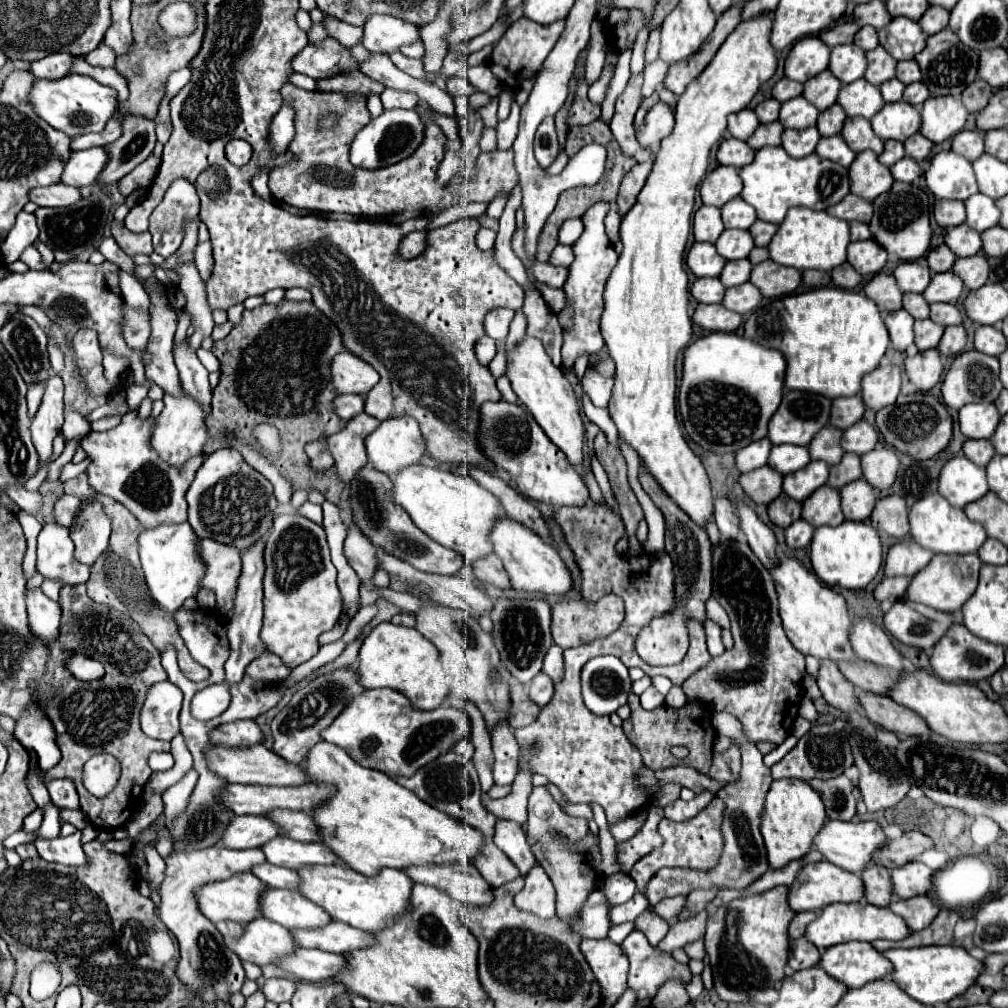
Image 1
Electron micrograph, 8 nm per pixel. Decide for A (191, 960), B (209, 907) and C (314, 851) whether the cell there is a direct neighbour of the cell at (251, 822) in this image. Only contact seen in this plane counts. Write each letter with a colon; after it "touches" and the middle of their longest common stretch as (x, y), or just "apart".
A: touches (237, 849)
B: apart
C: touches (268, 840)

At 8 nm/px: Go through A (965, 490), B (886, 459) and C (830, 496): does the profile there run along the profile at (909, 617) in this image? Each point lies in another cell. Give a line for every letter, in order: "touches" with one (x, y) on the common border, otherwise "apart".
A: apart
B: apart
C: apart

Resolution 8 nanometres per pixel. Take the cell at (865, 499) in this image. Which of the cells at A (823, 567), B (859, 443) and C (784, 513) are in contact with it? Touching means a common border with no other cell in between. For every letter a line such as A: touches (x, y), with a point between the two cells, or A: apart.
A: touches (856, 520)
B: apart
C: apart

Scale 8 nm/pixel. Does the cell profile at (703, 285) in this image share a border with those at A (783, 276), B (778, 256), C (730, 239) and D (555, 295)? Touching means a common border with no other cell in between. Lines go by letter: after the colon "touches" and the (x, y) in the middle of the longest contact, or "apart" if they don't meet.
A: apart
B: apart
C: apart
D: apart

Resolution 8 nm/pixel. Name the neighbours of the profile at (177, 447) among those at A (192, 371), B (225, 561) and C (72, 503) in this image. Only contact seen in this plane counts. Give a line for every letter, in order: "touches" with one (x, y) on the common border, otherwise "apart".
A: touches (195, 401)
B: apart
C: apart

